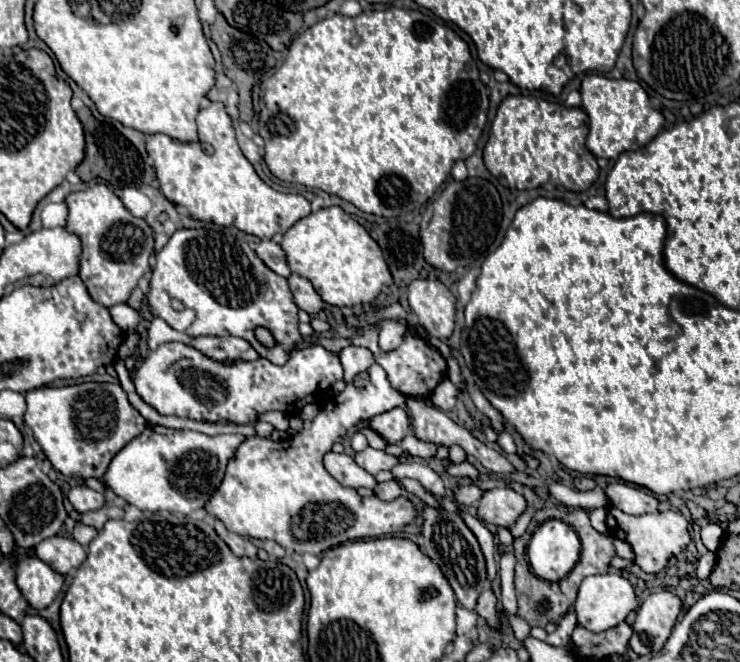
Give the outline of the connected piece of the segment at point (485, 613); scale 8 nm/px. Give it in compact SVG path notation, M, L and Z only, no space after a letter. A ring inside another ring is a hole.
M492 588L484 590L478 596L478 604L476 604L476 612L486 620L486 624L494 630L502 628L502 620L500 620L500 612L498 612L498 598L494 596Z

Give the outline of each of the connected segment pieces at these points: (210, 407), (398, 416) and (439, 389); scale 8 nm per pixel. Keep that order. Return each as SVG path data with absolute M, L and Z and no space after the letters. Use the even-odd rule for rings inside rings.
M168 342L144 358L136 370L134 386L140 398L160 414L202 422L230 420L234 424L252 424L258 414L270 410L280 410L286 416L298 414L302 406L318 402L336 380L342 380L342 364L338 356L320 344L292 350L292 358L284 366L277 366L264 358L238 364L214 364L182 342Z
M392 408L384 414L374 416L370 428L376 430L380 436L384 436L390 444L398 444L406 436L406 426L410 426L410 420L404 408Z
M444 378L444 380L440 380L440 384L430 392L430 402L432 402L436 408L448 412L448 410L452 410L452 408L456 406L456 396L458 396L458 388L456 388L448 378Z

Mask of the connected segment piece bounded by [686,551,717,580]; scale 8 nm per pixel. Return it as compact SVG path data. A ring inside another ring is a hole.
M708 551L698 559L698 565L694 571L694 574L686 574L686 577L695 576L698 580L708 579L714 569L714 566L716 565L716 560L716 554Z

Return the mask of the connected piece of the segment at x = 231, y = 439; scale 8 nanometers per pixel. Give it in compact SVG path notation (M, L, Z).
M148 426L142 436L134 438L126 448L122 448L122 452L118 452L118 456L114 456L102 482L140 510L190 514L204 508L214 496L228 462L234 458L242 442L242 434L208 436L194 430Z

